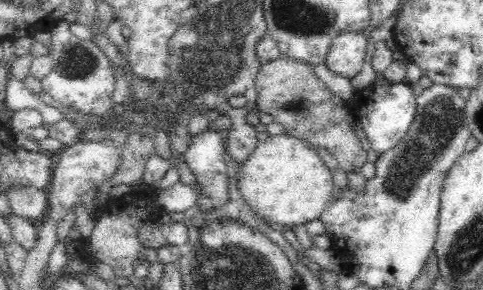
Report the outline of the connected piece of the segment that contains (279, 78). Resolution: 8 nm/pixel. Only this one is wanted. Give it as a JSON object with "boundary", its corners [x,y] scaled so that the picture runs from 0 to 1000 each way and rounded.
{"boundary":[[[588,193],[559,207],[553,221],[542,224],[538,245],[530,255],[528,303],[532,338],[530,376],[561,397],[567,424],[584,431],[588,459],[611,466],[644,500],[669,503],[683,531],[689,531],[712,590],[747,600],[747,579],[760,555],[760,524],[749,514],[745,486],[737,472],[735,441],[718,414],[720,383],[714,372],[716,355],[706,334],[687,321],[675,290],[654,266],[646,228],[615,203]]]}

